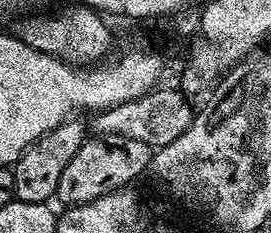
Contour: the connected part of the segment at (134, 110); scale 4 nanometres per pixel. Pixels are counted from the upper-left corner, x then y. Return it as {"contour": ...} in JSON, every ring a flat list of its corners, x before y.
{"contour":[[158,87,150,93,143,94,139,99,131,99,122,105,94,112,92,132,98,137,139,139,141,143,147,143,154,150,159,150,164,145,175,143,175,139,179,139,179,135,187,131,195,112,194,106,191,107,189,104,190,98,182,93,180,88]]}

